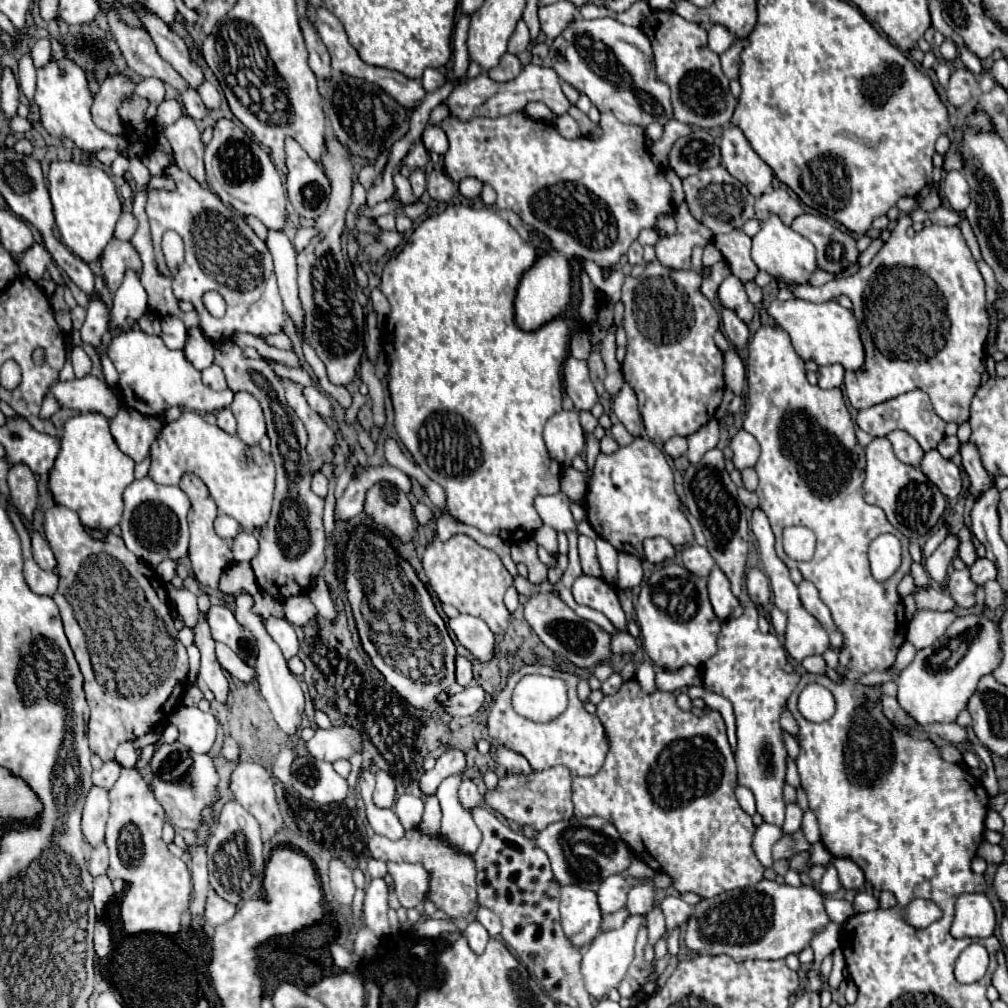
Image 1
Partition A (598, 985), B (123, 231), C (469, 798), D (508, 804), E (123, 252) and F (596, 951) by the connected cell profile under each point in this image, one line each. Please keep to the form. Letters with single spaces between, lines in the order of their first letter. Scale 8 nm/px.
A F
B
C
D
E

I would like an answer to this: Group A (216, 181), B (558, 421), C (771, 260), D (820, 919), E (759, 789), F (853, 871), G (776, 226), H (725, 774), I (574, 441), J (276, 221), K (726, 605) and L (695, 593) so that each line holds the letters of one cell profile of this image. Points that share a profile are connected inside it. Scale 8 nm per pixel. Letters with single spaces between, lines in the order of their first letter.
A J
B I
C G
D
E
F
H
K
L

